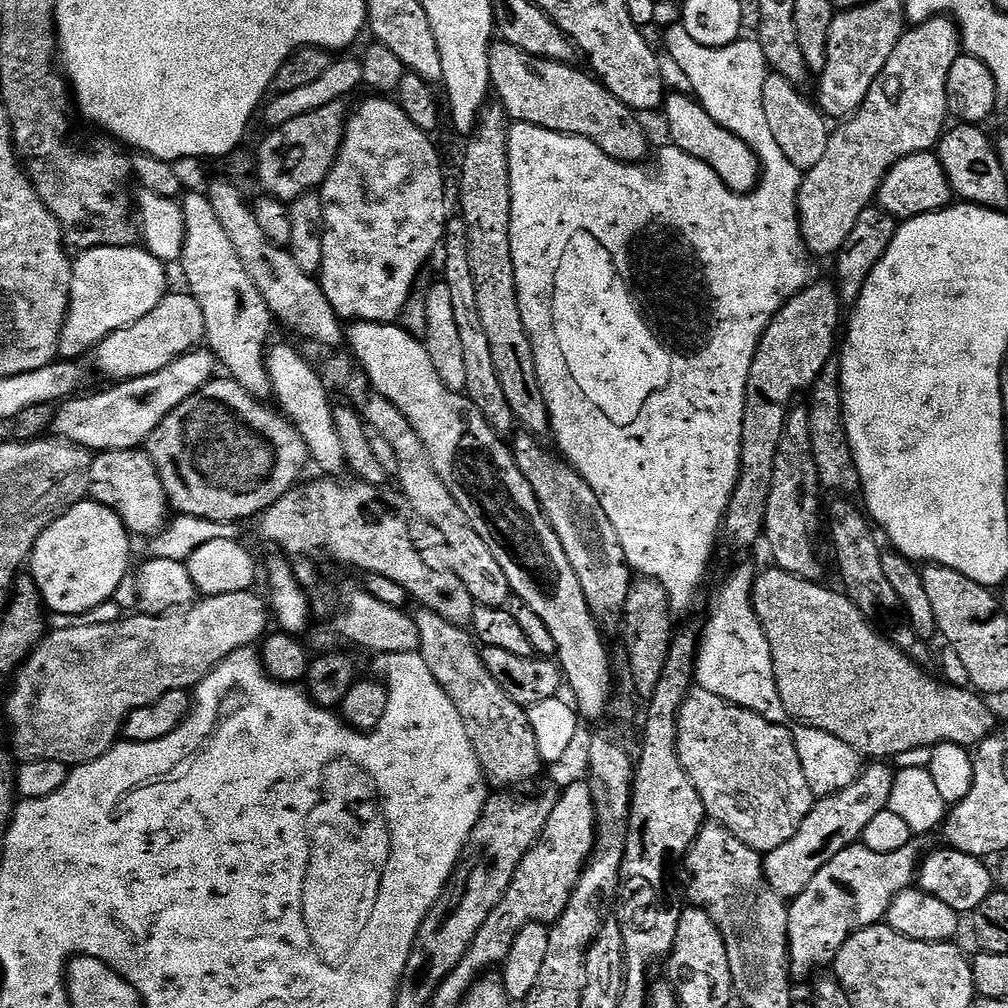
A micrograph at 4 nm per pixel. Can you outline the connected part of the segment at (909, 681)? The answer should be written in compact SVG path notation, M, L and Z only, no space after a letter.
M775 566L769 569L753 579L752 605L770 642L778 698L786 706L789 721L797 720L797 725L834 734L861 757L876 762L887 761L887 756L904 756L919 748L931 750L937 744L960 744L972 750L997 731L996 716L988 705L991 703L981 693L971 687L958 688L939 679L931 680L908 657L911 655L907 651L897 648L873 628L843 591L823 588L823 583L791 576Z

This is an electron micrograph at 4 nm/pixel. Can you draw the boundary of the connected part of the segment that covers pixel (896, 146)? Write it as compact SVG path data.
M932 16L926 22L909 27L894 54L890 54L884 73L870 86L870 94L866 94L860 109L831 129L826 154L822 154L818 166L803 173L798 194L800 233L813 257L835 257L850 230L854 230L862 210L873 207L886 174L895 164L902 162L902 158L910 158L910 154L931 152L939 145L949 123L947 120L950 120L946 78L950 74L950 66L954 66L961 55L960 30L955 20L948 16Z

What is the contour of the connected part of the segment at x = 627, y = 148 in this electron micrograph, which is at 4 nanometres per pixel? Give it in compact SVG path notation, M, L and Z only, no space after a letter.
M503 42L493 43L488 54L491 91L495 99L496 96L500 99L497 100L499 107L504 109L509 121L533 124L567 136L581 136L623 164L639 164L649 159L648 136L640 125L641 117L618 102L587 71L579 72L579 67L531 56L518 50L518 46Z

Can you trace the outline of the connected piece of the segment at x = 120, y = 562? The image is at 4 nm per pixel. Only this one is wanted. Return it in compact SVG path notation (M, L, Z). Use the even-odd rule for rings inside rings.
M85 498L80 504L75 504L62 518L58 518L38 538L32 548L30 557L30 575L40 591L40 599L44 601L45 609L58 616L81 616L84 612L94 610L98 606L109 603L112 596L124 584L124 579L129 579L128 563L132 560L133 537L128 528L106 506L102 506L91 498Z

